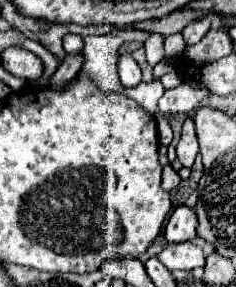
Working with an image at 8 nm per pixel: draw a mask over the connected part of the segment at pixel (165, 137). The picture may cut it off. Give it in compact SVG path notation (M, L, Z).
M156 112L154 116L157 122L159 144L169 146L173 140L173 131L171 126L168 120L158 115L158 112Z

